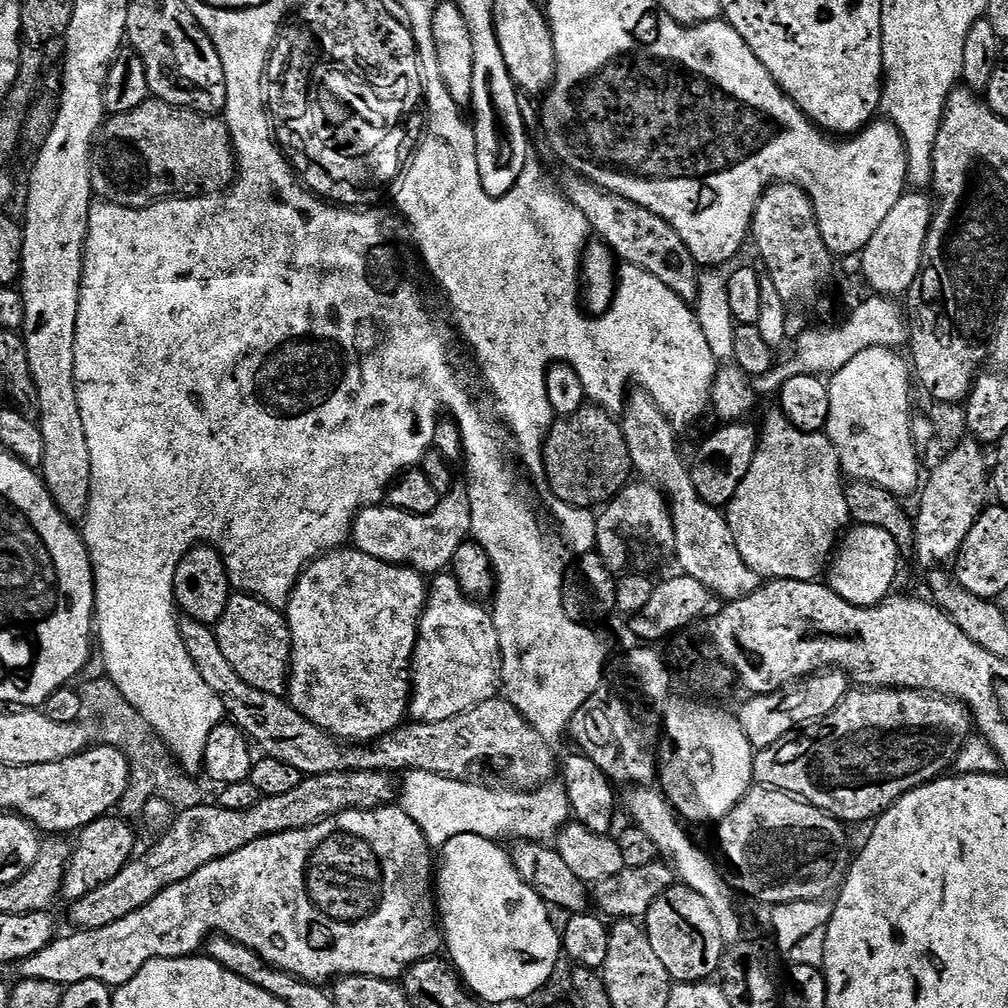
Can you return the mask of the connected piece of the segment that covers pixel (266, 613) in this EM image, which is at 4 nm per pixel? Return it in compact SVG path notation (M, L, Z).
M232 594L220 621L214 625L214 631L218 646L222 646L222 658L234 666L234 674L238 674L242 682L266 694L285 695L292 639L285 613L281 609L272 607L256 596Z

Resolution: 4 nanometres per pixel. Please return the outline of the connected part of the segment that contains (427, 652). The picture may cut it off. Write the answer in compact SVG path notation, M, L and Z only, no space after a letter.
M436 574L428 584L428 600L412 655L410 716L415 722L442 722L497 695L500 643L492 613L467 596L452 574Z

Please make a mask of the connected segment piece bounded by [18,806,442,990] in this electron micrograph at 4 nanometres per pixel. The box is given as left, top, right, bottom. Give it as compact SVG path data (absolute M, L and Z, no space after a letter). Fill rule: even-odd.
M381 806L366 810L339 812L333 816L327 816L324 820L319 820L314 826L306 826L300 830L286 830L280 834L258 838L254 842L250 842L248 846L242 846L242 850L234 850L234 854L226 854L222 858L202 866L200 870L194 870L194 874L190 874L182 882L162 890L162 894L158 894L150 902L146 902L146 906L134 910L134 914L126 914L126 918L122 918L118 922L110 922L110 926L72 930L69 936L57 935L56 939L47 944L45 948L38 950L38 954L30 954L30 958L19 961L19 975L26 980L54 982L61 986L97 980L115 990L122 987L126 982L130 982L130 978L134 978L134 974L138 974L138 970L142 970L142 966L146 966L146 962L169 960L170 958L199 953L205 947L208 937L213 934L228 936L234 942L242 942L242 946L250 946L250 950L254 950L254 954L258 954L264 959L264 963L279 968L281 972L289 972L292 976L297 976L299 980L304 980L308 984L324 986L341 976L373 976L374 978L395 981L397 978L403 977L406 969L412 966L414 962L431 960L439 953L436 951L441 951L442 948L442 932L438 927L438 909L434 899L433 849L428 847L422 830L418 830L418 822L414 822L414 818L410 818L410 814L406 814L399 806ZM368 940L372 940L372 944L356 944L356 948L360 952L354 950L354 958L348 958L348 956L342 956L340 952L334 952L334 946L344 948L344 946L348 946L348 942L368 942Z

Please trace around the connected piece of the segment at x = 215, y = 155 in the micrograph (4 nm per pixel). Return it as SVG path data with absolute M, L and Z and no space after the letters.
M155 98L142 102L142 106L134 106L134 110L126 110L117 116L109 115L96 133L90 160L93 193L101 201L123 208L147 208L157 200L223 192L232 187L237 171L232 135L220 116L207 116L189 108L170 106L170 102Z

